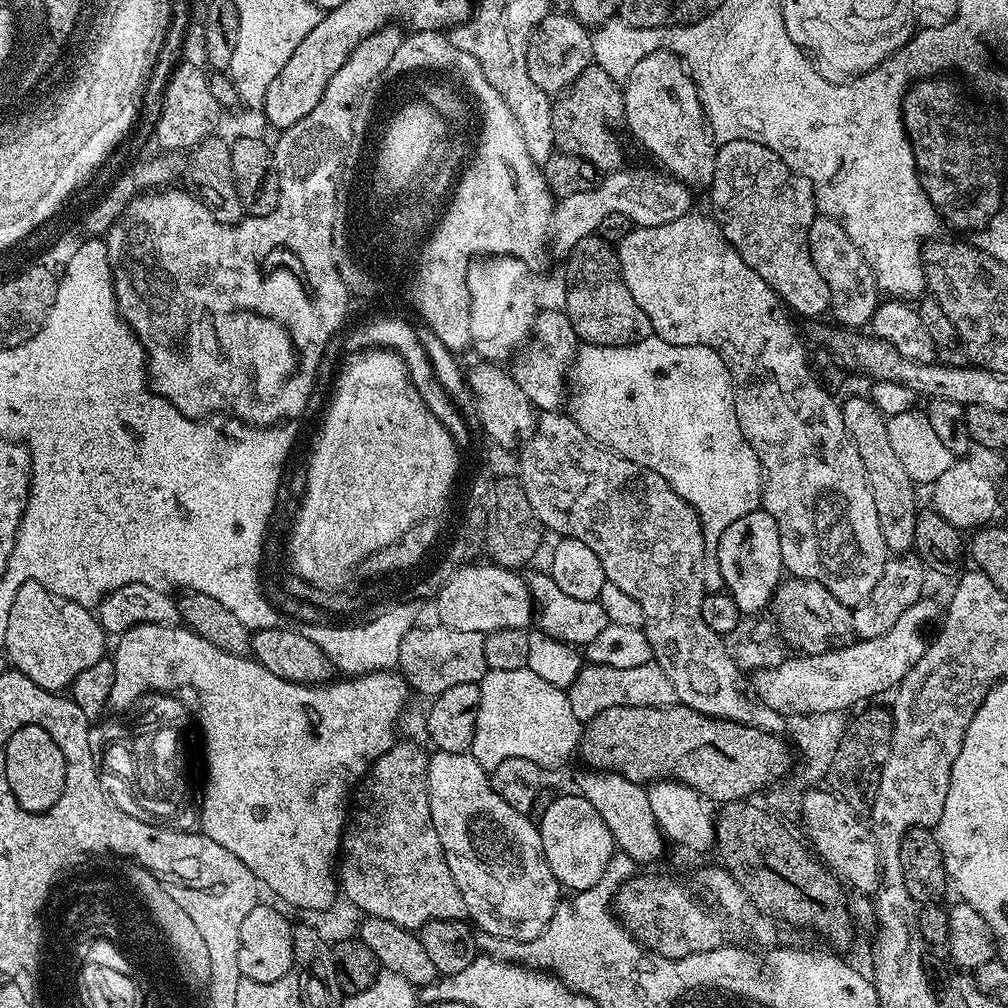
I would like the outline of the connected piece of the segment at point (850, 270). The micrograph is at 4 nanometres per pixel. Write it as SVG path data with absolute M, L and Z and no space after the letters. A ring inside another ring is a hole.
M817 215L816 221L808 231L808 257L814 262L818 274L830 286L830 316L837 325L848 330L860 330L871 325L872 315L876 313L878 289L876 275L867 262L867 258L850 242L850 234L840 225L839 220L832 216ZM877 296L877 297L876 297Z

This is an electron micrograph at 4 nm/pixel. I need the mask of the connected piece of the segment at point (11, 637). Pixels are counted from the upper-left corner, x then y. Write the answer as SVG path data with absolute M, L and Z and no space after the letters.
M31 580L18 586L18 594L14 594L14 606L10 606L10 618L6 622L6 642L2 648L6 653L7 663L15 671L26 674L26 678L30 678L34 686L42 686L42 690L60 694L71 689L74 678L78 678L82 670L90 670L94 662L105 659L104 639L104 627L89 609L69 600L59 600L50 590L46 590L46 586Z

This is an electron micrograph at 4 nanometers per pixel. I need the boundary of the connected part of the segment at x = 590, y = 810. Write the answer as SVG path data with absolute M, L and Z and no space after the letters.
M579 794L557 795L555 802L546 809L546 814L542 814L538 827L546 862L564 890L581 892L594 886L598 878L606 874L610 858L618 851L606 822L602 822L602 814L598 814L586 797Z

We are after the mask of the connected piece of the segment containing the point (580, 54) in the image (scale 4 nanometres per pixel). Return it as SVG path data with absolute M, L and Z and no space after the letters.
M550 12L533 30L527 44L527 74L548 95L563 93L593 63L591 31L575 16Z

